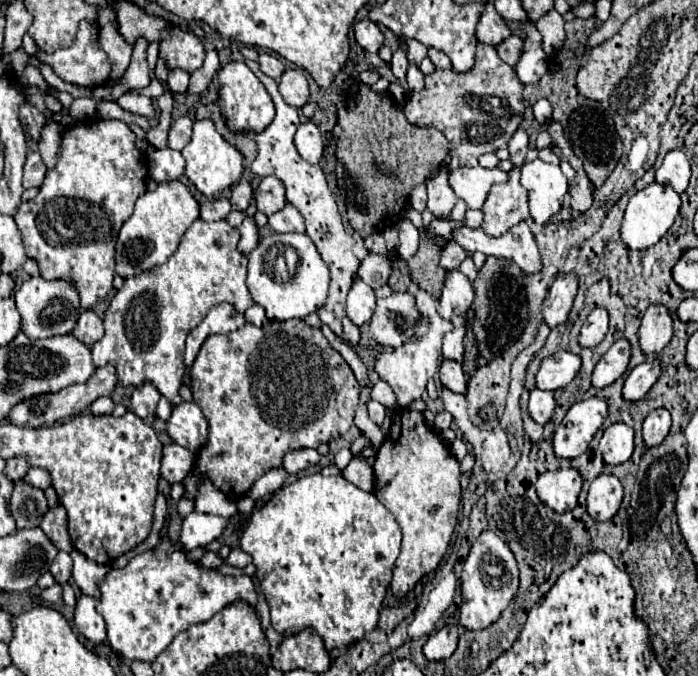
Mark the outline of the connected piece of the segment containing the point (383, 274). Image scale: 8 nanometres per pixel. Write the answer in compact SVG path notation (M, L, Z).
M370 254L362 260L362 264L358 268L358 276L366 284L370 284L374 290L388 282L390 272L392 272L392 262L390 262L388 254Z

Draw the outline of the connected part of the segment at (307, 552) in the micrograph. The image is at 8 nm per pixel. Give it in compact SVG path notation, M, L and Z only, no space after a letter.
M308 474L308 476L298 478L296 482L280 488L258 512L252 512L250 524L244 530L242 538L240 538L240 548L254 558L256 576L260 580L260 588L262 588L266 600L268 600L274 630L284 634L284 636L290 636L290 634L302 632L304 628L314 628L322 636L322 640L326 644L326 650L332 650L332 648L344 648L344 646L350 646L354 642L360 642L368 632L372 632L376 628L378 612L380 612L382 600L386 596L390 578L392 578L392 568L394 568L394 562L396 562L396 558L400 554L400 540L402 540L402 532L400 532L400 526L398 526L396 518L392 516L392 512L382 502L378 502L378 498L372 492L364 492L364 490L356 488L354 484L350 484L340 474L338 476Z

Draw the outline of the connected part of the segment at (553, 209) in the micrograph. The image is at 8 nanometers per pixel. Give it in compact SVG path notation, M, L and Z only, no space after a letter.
M540 158L526 162L522 166L522 176L520 176L520 184L528 190L528 198L530 198L530 216L536 224L546 224L562 206L562 198L568 192L568 180L562 174L560 166L542 162Z

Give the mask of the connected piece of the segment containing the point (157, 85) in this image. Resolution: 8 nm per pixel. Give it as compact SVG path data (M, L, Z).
M154 78L151 80L151 83L149 84L148 87L140 90L131 90L130 92L136 93L136 94L141 93L152 99L158 98L162 94L164 94L164 85L160 80Z

